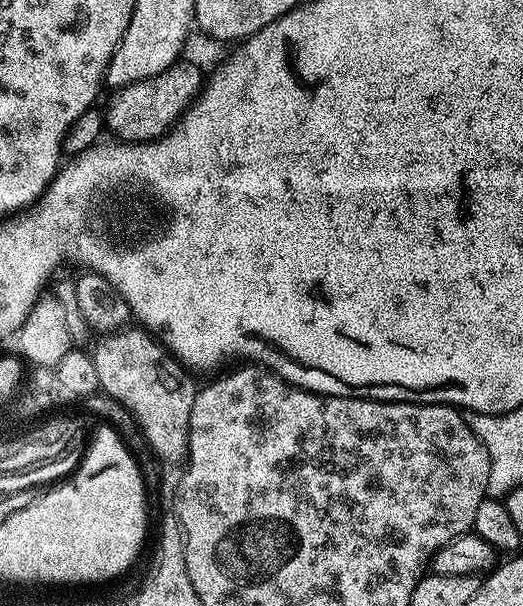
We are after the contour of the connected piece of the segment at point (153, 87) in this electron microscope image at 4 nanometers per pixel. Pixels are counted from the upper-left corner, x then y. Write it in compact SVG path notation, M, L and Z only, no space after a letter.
M180 61L169 65L165 73L157 73L157 77L112 90L107 115L105 111L106 130L108 127L116 140L125 143L150 143L152 139L161 139L191 106L204 82L204 72L199 72L197 64Z

